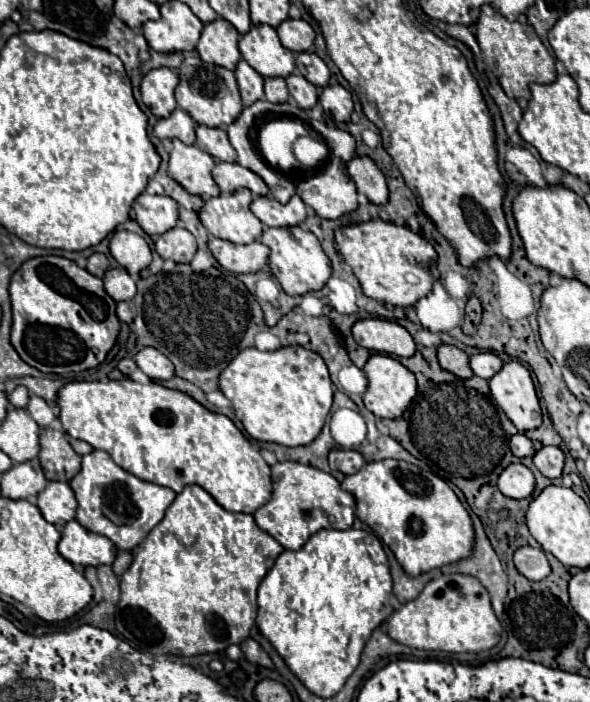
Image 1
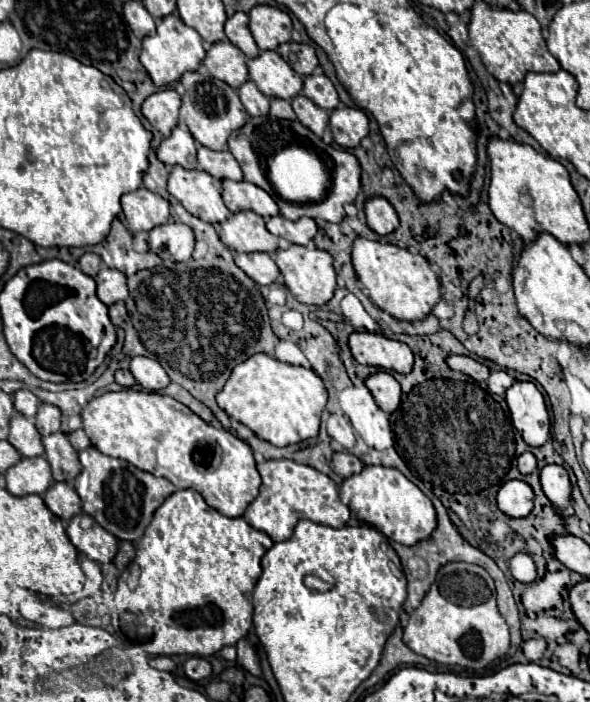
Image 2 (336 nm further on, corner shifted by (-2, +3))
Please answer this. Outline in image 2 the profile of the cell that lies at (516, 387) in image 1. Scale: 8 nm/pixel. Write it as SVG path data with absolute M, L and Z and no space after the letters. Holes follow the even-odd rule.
M516 381L506 393L506 403L512 425L526 445L542 447L550 437L550 415L536 385L530 381Z

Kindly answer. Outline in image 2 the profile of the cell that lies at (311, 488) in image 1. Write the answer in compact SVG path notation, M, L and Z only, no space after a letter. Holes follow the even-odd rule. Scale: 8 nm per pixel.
M290 459L258 461L258 473L262 477L262 487L258 497L244 511L244 519L248 525L270 535L272 541L286 541L300 519L328 527L344 527L348 523L350 511L340 501L336 483L328 475Z

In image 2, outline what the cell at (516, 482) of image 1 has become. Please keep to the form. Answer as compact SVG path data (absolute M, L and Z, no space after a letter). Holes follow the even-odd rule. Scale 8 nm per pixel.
M520 479L504 483L498 491L498 507L504 515L508 515L512 519L528 517L534 507L532 487Z

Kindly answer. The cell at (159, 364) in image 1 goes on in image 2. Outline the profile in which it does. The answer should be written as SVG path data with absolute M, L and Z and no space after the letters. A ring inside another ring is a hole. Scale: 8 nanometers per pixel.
M132 357L130 373L134 375L136 383L148 391L160 391L170 383L160 363L150 357Z

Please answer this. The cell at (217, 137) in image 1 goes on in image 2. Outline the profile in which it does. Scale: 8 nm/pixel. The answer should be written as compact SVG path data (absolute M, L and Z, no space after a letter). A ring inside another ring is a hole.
M198 145L198 165L202 171L210 173L216 179L232 179L242 181L242 171L238 161L230 151L212 151Z

